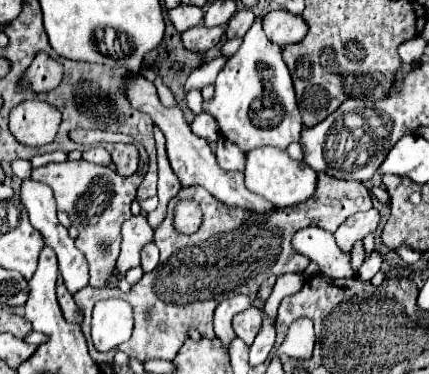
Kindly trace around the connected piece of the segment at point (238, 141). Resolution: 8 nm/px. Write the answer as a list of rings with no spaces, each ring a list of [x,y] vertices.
[[[261,17],[255,19],[243,37],[241,49],[219,71],[215,95],[203,105],[203,111],[217,119],[223,137],[233,141],[245,153],[263,145],[287,149],[289,143],[299,141],[303,123],[297,109],[293,81],[281,57],[281,47],[265,37]]]

